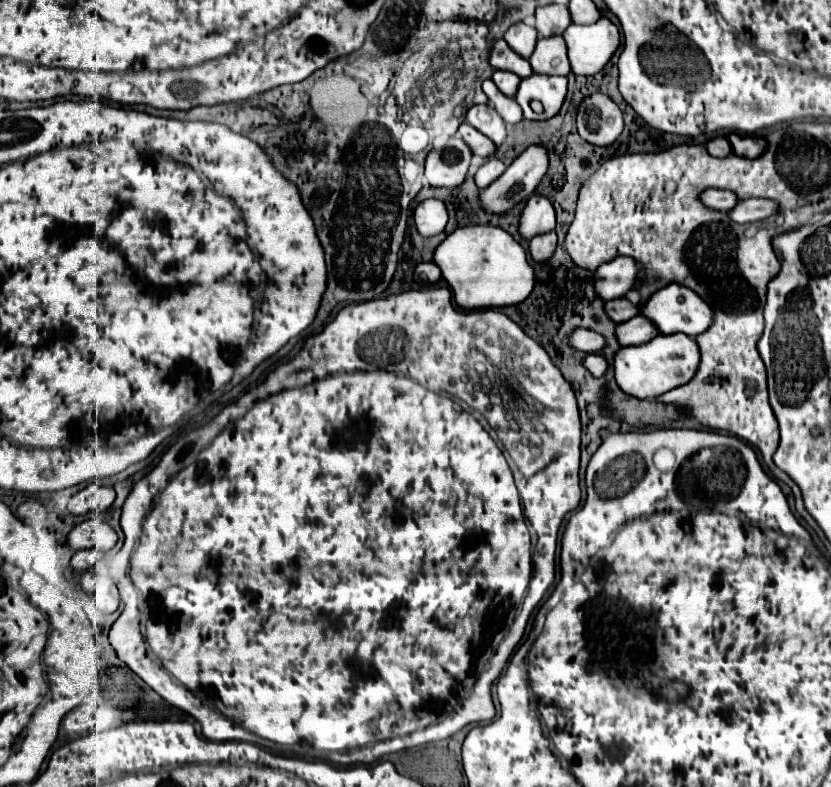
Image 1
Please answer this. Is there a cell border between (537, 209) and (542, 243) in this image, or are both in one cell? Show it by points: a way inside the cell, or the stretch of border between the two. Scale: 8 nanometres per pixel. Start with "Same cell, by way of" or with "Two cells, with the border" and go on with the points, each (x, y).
Two cells, with the border (529, 241), (533, 239), (533, 236), (537, 236), (537, 234), (550, 232), (551, 230), (555, 229)

